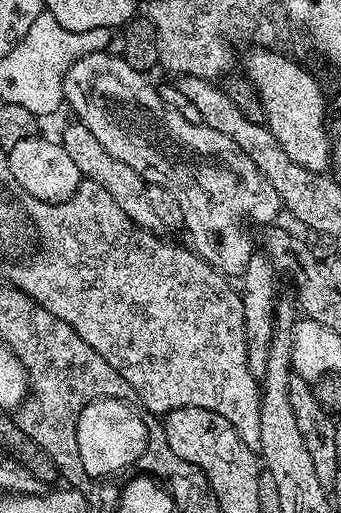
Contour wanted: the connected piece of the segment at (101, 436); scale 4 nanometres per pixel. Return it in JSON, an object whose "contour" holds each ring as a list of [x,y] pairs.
{"contour":[[[98,398],[90,404],[84,406],[79,414],[77,422],[76,440],[78,444],[78,454],[82,460],[83,469],[92,478],[108,478],[112,473],[118,472],[128,466],[133,467],[141,458],[147,444],[146,420],[142,420],[139,414],[128,402],[118,401],[116,398]]]}

